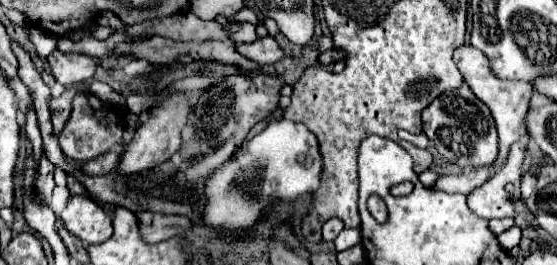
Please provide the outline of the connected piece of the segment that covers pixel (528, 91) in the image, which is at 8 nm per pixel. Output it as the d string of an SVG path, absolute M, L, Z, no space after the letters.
M464 44L460 48L456 48L454 52L454 62L458 66L458 70L462 72L466 84L470 86L470 90L476 94L478 100L482 100L494 120L496 120L496 128L498 128L498 138L500 138L500 156L498 156L498 164L502 158L508 156L508 150L510 146L522 138L526 134L526 128L524 128L524 112L528 110L528 102L530 102L530 96L532 96L532 86L528 82L522 82L522 80L502 80L502 78L496 78L494 72L490 72L490 64L488 64L488 56L484 56L484 52L480 52L478 48L468 48L470 44Z

